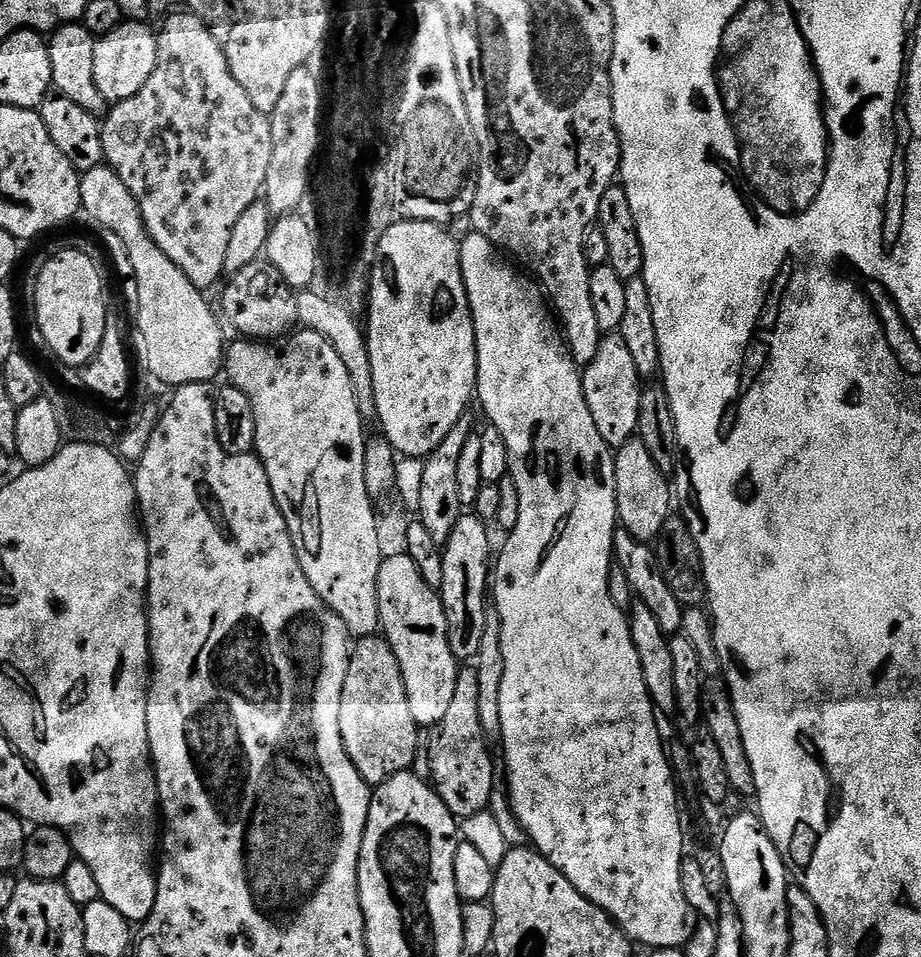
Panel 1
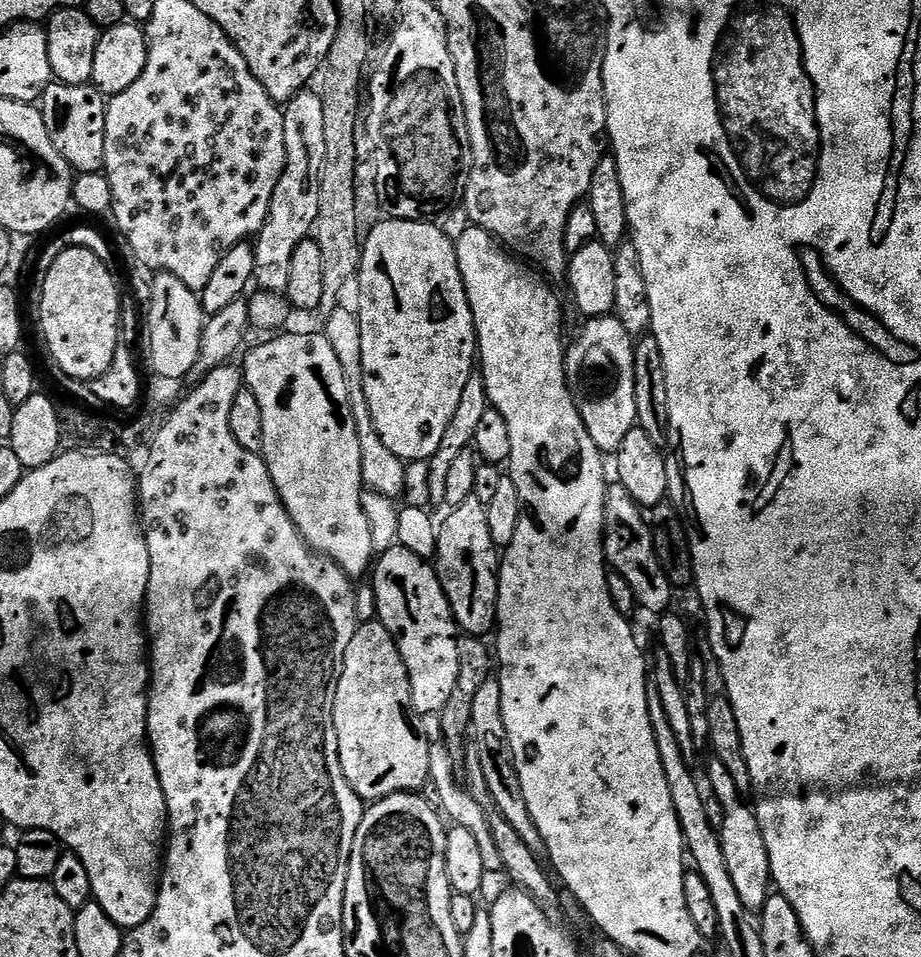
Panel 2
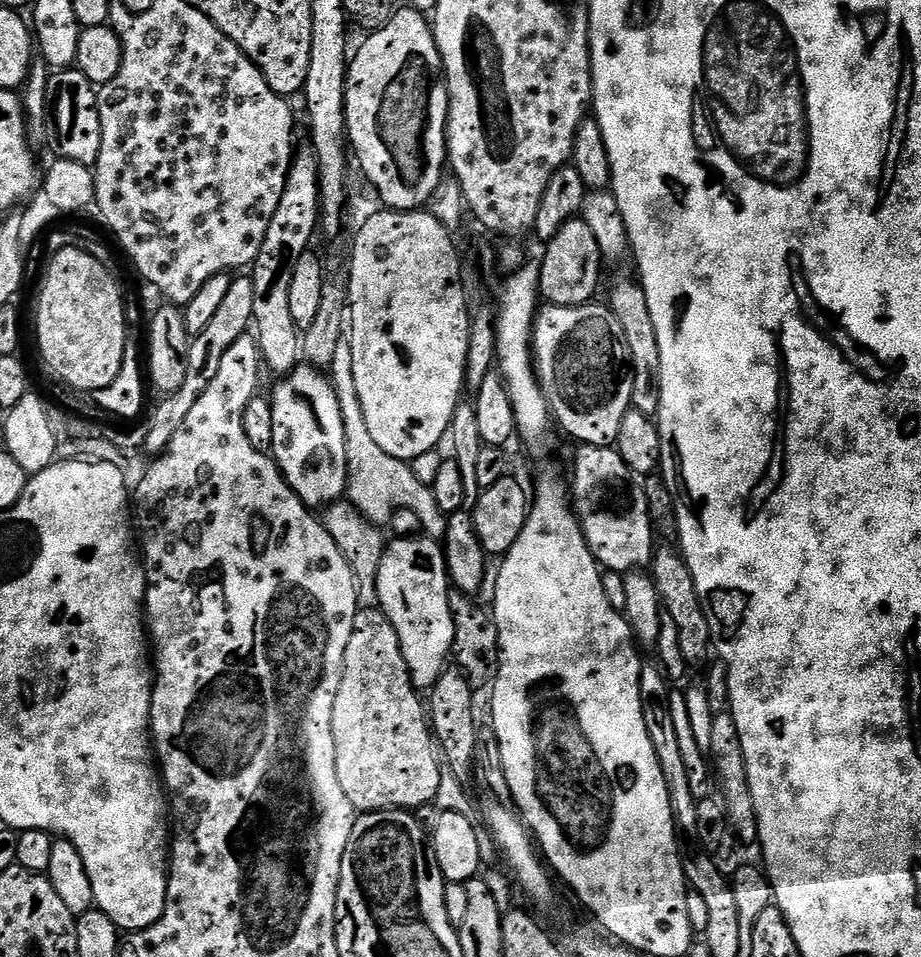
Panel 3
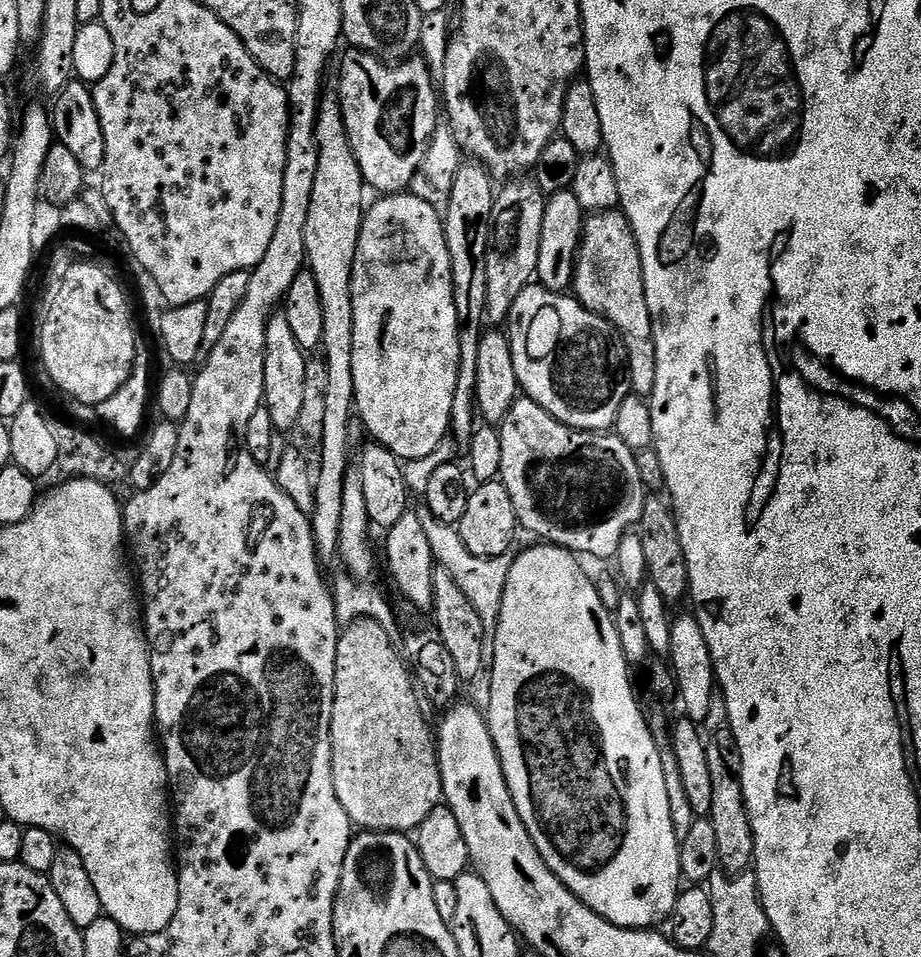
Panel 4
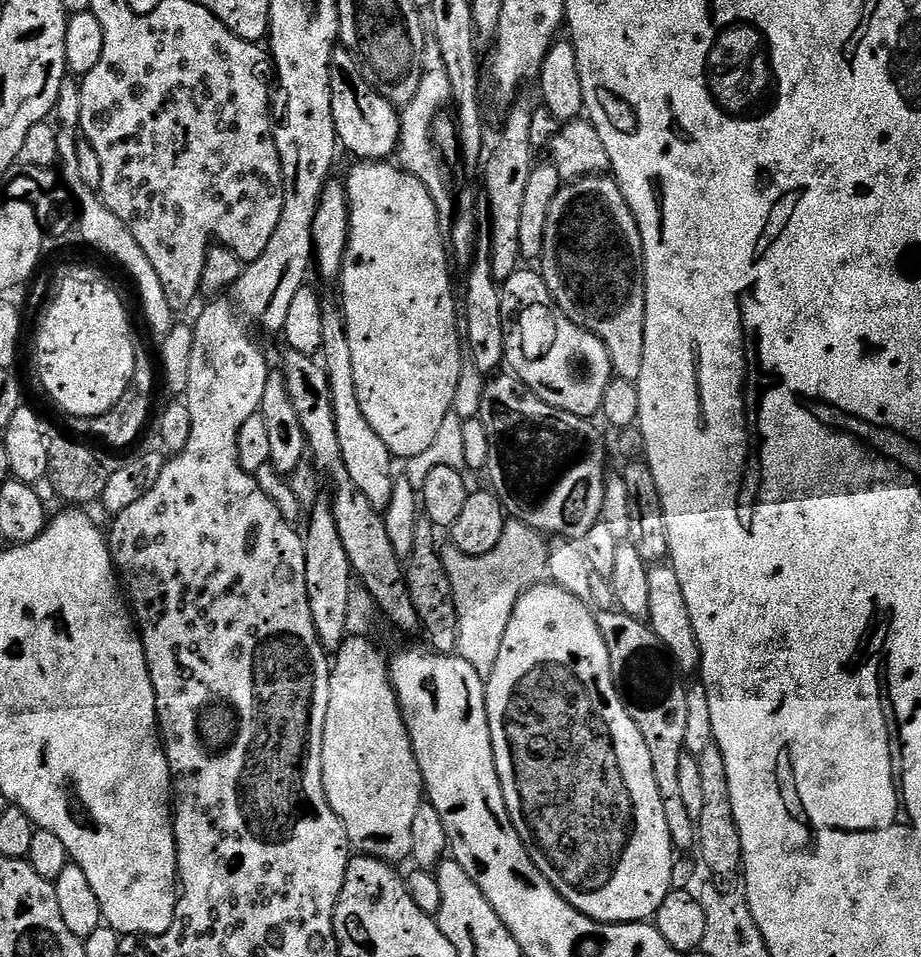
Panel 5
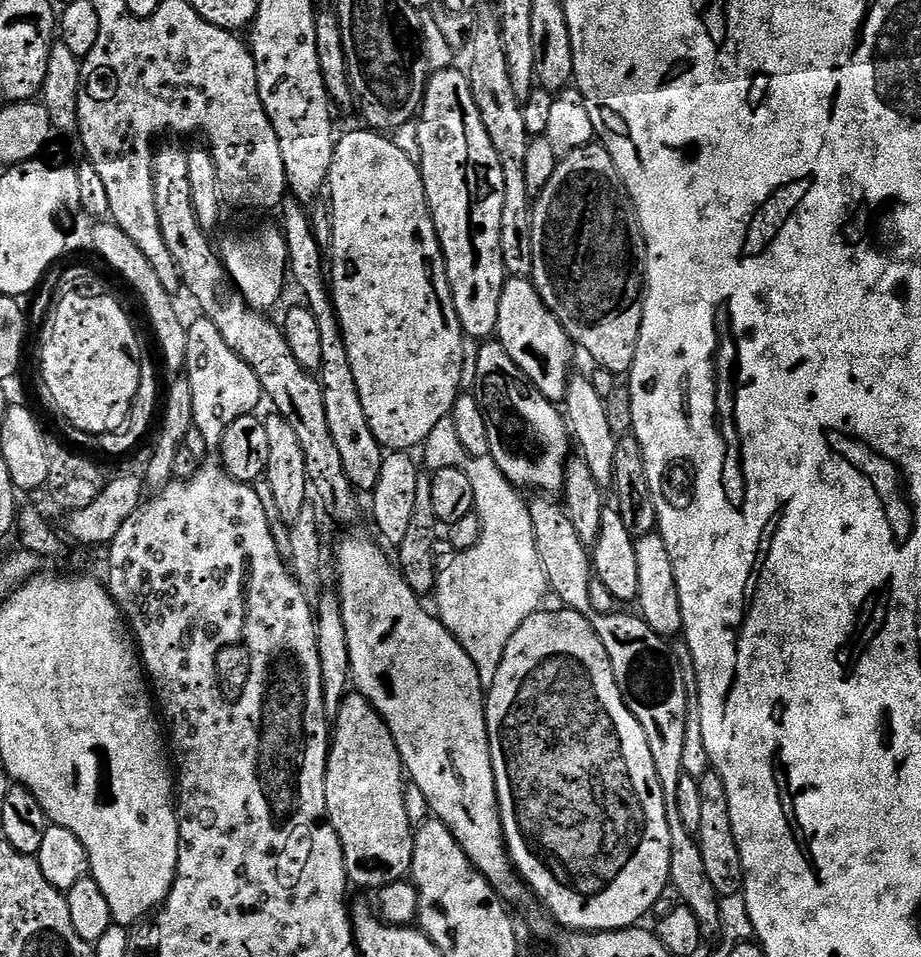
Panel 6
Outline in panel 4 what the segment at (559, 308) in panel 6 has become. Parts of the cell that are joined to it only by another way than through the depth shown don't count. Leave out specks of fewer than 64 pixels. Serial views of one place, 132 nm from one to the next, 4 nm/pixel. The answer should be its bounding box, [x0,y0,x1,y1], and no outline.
[572,210,656,397]

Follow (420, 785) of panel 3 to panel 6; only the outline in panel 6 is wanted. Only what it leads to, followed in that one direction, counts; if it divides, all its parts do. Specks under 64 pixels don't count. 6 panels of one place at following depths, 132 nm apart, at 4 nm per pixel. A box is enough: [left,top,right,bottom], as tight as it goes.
[326,696,416,890]

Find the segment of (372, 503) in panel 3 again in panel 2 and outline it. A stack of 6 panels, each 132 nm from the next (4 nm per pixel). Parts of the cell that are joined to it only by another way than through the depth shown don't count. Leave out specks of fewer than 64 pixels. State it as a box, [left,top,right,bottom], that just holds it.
[324,306,430,508]

